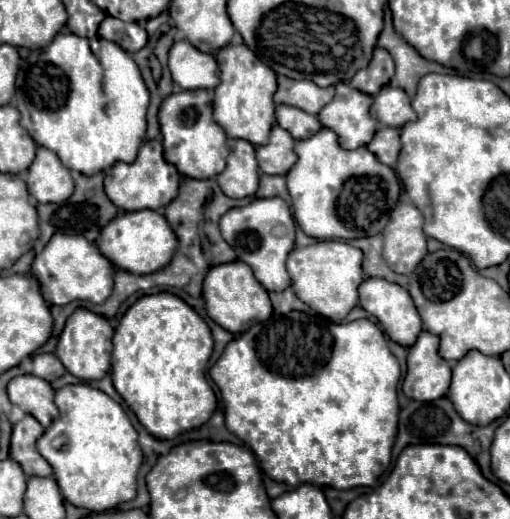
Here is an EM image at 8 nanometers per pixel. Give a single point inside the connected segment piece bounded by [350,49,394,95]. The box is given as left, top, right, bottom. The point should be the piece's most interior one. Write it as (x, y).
(371, 79)

